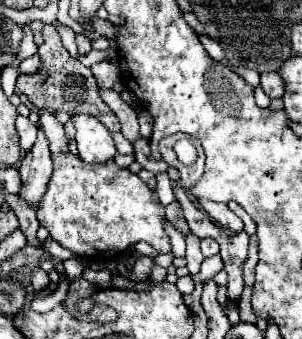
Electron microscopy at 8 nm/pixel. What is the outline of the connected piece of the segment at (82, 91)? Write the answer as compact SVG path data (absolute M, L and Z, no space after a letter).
M44 25L42 27L42 37L44 37L44 43L38 49L42 67L40 67L38 73L32 73L32 75L20 73L16 89L20 93L24 93L30 99L30 103L34 103L38 109L44 109L44 111L50 111L50 113L66 111L68 115L88 113L88 115L96 117L100 123L104 123L110 131L120 131L118 117L102 101L92 71L88 67L84 67L78 59L70 57L70 53L64 49L64 45L60 41L60 33L56 31L56 27L54 25Z

